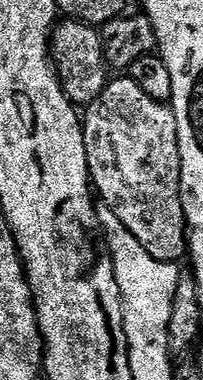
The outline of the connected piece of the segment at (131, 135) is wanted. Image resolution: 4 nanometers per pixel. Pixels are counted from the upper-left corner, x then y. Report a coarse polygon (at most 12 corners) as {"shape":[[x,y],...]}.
{"shape":[[128,78],[83,112],[92,191],[156,261],[187,252],[173,109]]}

